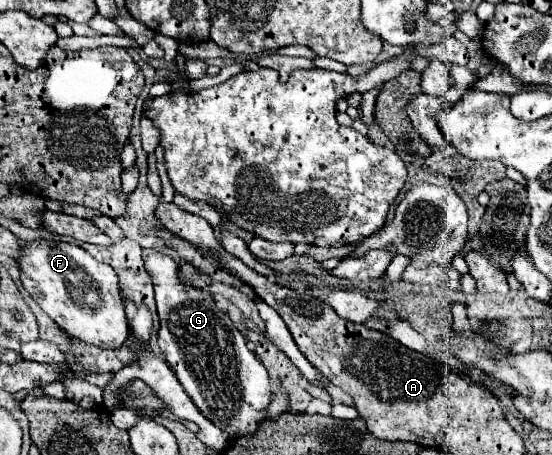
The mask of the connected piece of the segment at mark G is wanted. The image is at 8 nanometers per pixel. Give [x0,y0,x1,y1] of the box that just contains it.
[144,251,272,437]

